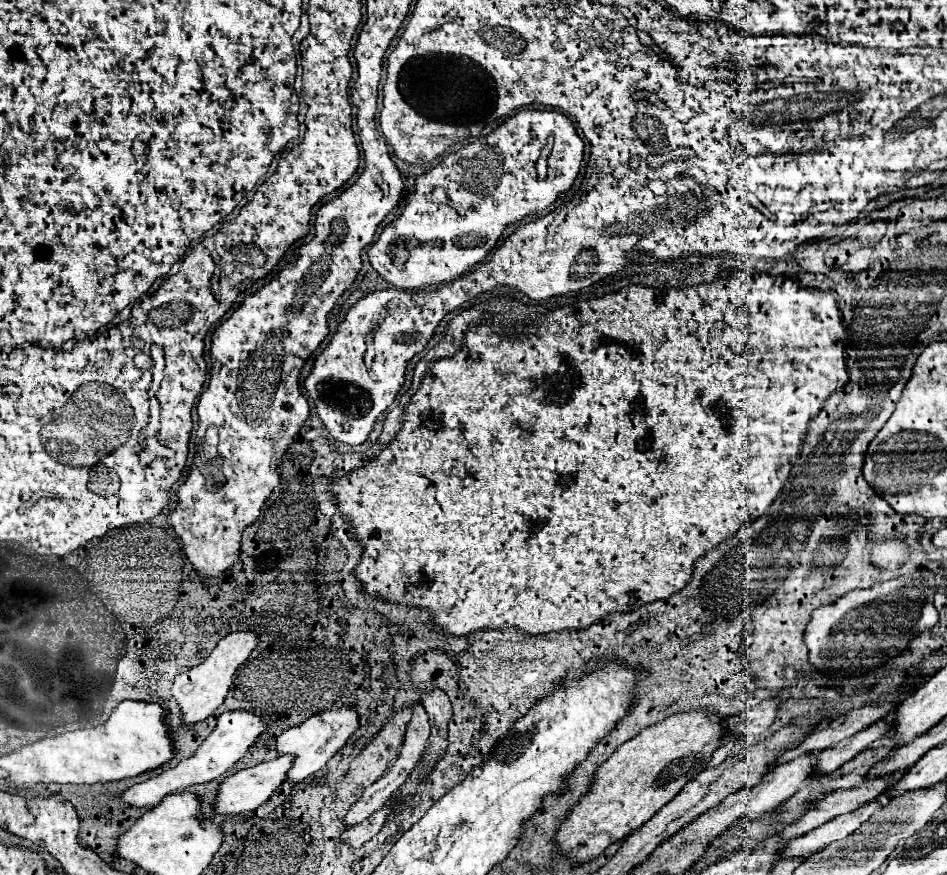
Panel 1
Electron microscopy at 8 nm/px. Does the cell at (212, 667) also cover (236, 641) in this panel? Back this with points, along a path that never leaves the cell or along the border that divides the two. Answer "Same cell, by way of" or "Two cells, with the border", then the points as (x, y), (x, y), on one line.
Same cell, by way of (226, 658)

